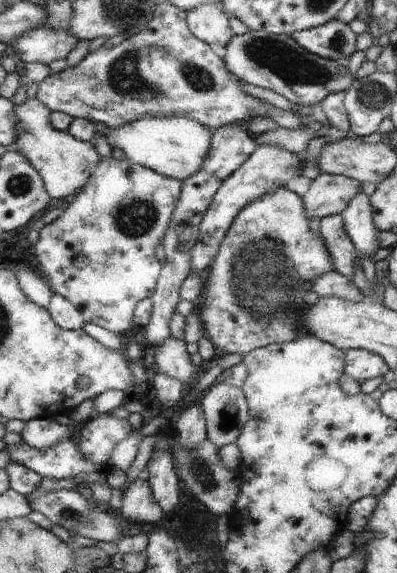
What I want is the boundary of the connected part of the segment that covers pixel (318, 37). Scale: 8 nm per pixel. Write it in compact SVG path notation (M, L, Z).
M336 19L318 28L296 31L291 36L312 54L339 62L356 52L358 42L358 35L352 32L348 23Z

